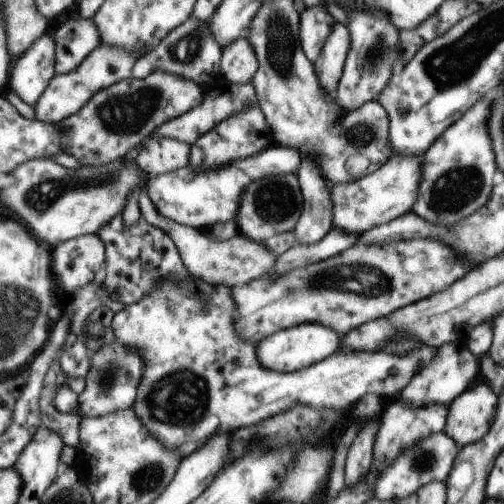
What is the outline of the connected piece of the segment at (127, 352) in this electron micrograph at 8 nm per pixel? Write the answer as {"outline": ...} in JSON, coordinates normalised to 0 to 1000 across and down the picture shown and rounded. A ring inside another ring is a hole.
{"outline":[[[228,671],[206,683],[198,694],[192,687],[181,696],[179,734],[169,750],[169,770],[153,786],[147,819],[159,829],[194,829],[230,821],[234,813],[250,813],[266,802],[274,784],[274,766],[286,738],[286,714],[270,690],[246,687]],[[194,694],[194,698],[190,698]]]}

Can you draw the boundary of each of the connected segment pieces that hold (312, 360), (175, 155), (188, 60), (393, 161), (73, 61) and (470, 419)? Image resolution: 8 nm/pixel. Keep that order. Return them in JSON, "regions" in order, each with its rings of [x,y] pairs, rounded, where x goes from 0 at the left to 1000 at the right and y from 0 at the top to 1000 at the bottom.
{"regions":[[[[591,643],[567,655],[556,655],[520,679],[510,683],[514,716],[528,734],[544,738],[577,740],[603,734],[611,726],[631,722],[637,714],[663,702],[675,690],[675,665],[659,651],[647,651],[639,643]]],[[[341,274],[286,280],[272,298],[268,321],[298,351],[363,335],[377,319],[379,288]]],[[[379,32],[353,56],[339,60],[306,99],[300,99],[298,105],[286,105],[274,115],[260,151],[284,157],[306,143],[335,141],[337,147],[349,147],[349,151],[361,151],[369,159],[389,163],[393,171],[403,175],[405,185],[413,185],[444,161],[438,141],[440,97],[433,91],[429,75],[421,71],[413,42],[401,44],[401,40]]],[[[774,308],[774,317],[764,321],[746,341],[730,345],[722,353],[702,361],[675,363],[657,369],[655,389],[659,389],[659,448],[671,456],[683,456],[690,464],[718,464],[736,452],[774,440],[792,429],[812,423],[817,409],[825,405],[829,393],[829,373],[833,373],[833,325],[835,310],[786,310]]],[[[127,34],[111,48],[101,73],[111,85],[109,141],[115,149],[151,139],[200,87],[198,63],[185,36]]],[[[964,758],[937,762],[891,802],[883,859],[911,891],[948,877],[980,837],[984,804],[986,782]]]]}

